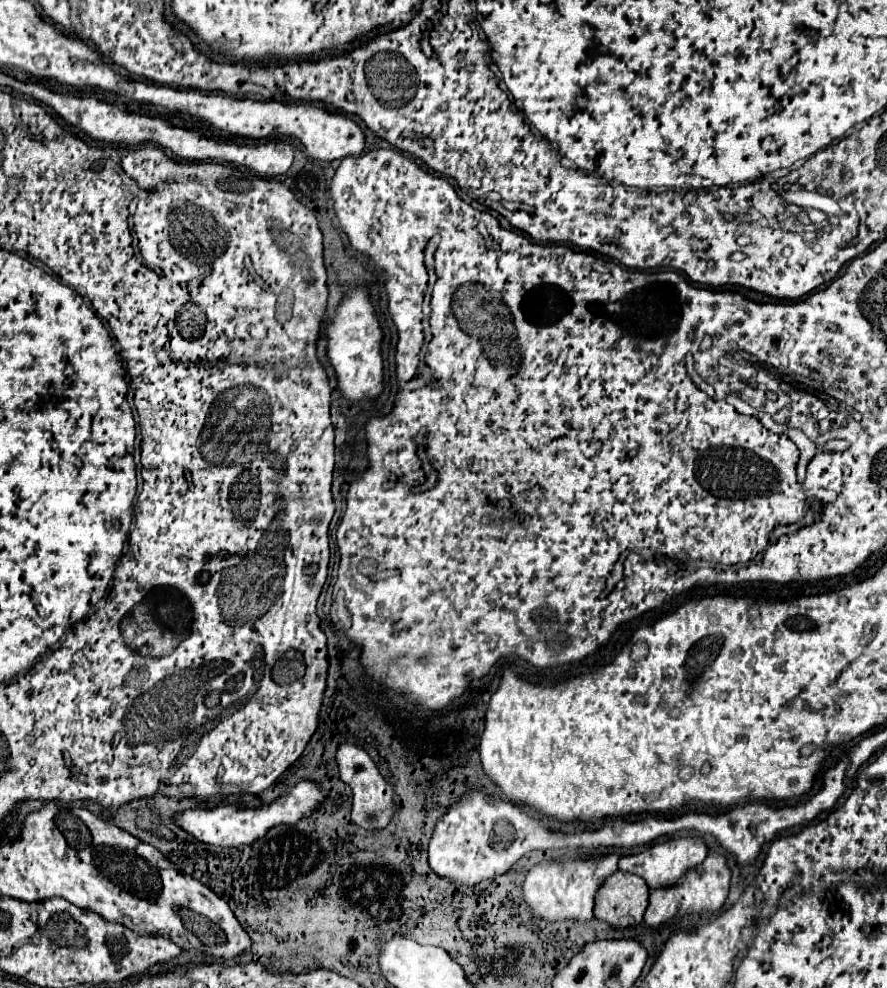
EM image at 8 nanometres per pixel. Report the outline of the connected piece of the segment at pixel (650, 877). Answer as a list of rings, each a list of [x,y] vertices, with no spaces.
[[[681,837],[681,839],[671,839],[671,841],[665,841],[665,843],[653,845],[651,849],[645,849],[637,855],[621,857],[619,869],[643,877],[647,881],[649,889],[665,889],[665,887],[679,883],[679,879],[683,879],[691,869],[699,867],[699,863],[703,863],[705,857],[707,857],[707,847],[701,839]]]

